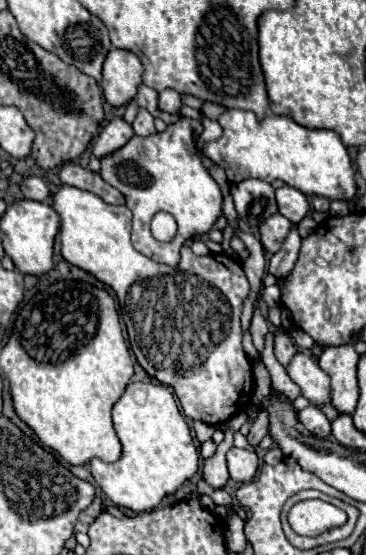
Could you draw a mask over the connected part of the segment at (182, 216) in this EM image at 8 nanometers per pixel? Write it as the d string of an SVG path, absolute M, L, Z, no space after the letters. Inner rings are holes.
M180 118L180 122L170 124L164 132L156 132L146 138L132 136L128 144L100 158L102 180L106 180L110 186L118 188L124 194L126 206L134 214L132 222L134 248L162 264L178 262L180 246L188 238L200 238L202 234L210 232L214 222L222 214L220 188L212 180L208 170L202 166L200 158L196 156L192 144L194 132L202 132L200 122L192 118ZM160 210L170 212L178 222L178 234L174 242L158 242L150 234L150 220Z

